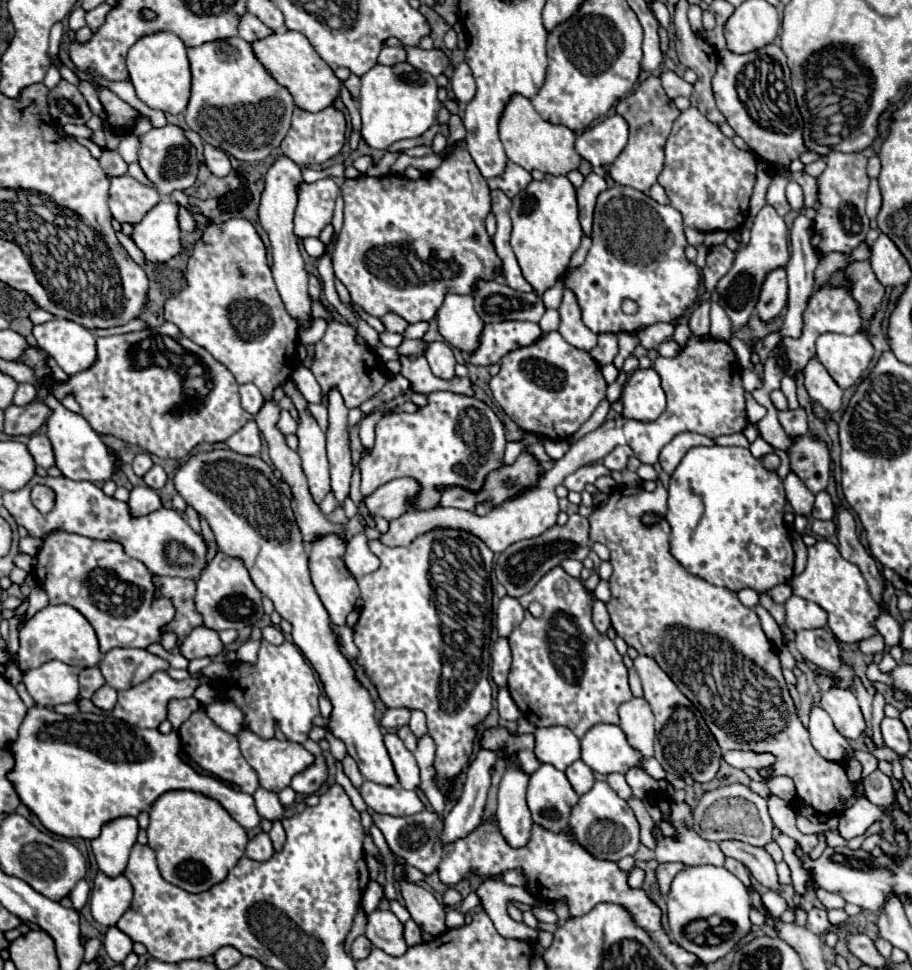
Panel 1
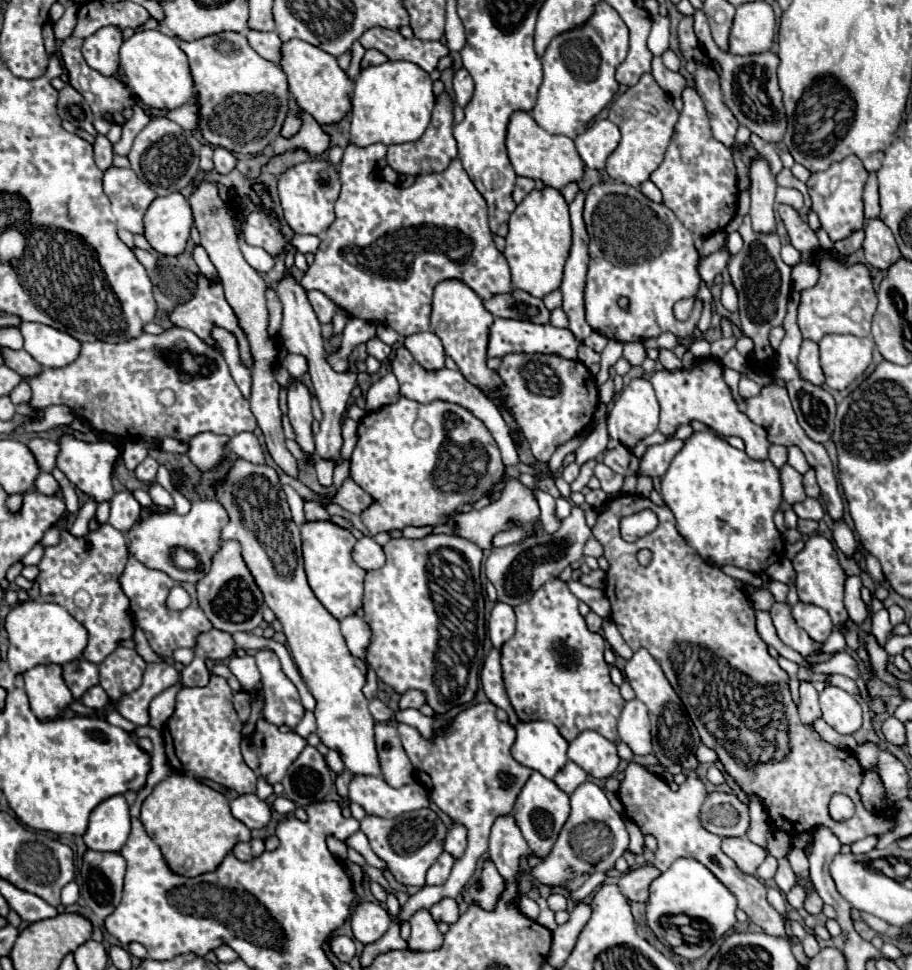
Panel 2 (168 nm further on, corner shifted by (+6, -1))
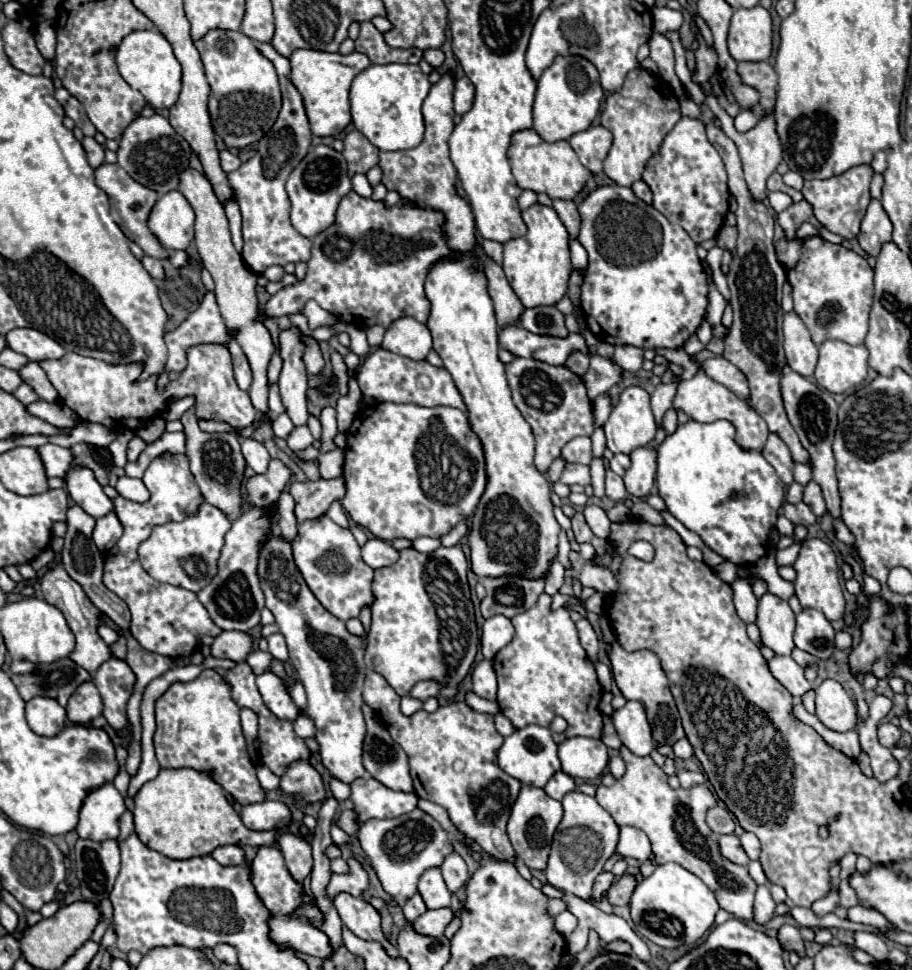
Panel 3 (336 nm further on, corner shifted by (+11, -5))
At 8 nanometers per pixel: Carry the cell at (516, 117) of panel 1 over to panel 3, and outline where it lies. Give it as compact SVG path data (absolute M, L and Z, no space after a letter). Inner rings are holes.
M518 130L512 136L512 144L508 148L508 160L512 166L512 174L520 188L534 190L534 192L546 192L552 200L574 200L578 192L584 188L590 172L580 164L576 152L566 140L560 142L546 142L542 140L536 130Z

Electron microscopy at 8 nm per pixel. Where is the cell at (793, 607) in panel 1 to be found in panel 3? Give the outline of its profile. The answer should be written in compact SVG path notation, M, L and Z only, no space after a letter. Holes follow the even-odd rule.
M802 610L796 616L794 644L814 654L818 660L826 660L834 652L834 628L822 612Z

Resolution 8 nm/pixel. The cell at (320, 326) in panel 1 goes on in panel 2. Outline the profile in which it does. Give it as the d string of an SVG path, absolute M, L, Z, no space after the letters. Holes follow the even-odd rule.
M317 290L307 292L307 296L309 296L309 302L311 302L311 306L313 306L319 322L321 322L321 324L329 324L329 322L333 320L335 312L337 312L337 306L335 306L325 294L321 294L321 292L317 292Z

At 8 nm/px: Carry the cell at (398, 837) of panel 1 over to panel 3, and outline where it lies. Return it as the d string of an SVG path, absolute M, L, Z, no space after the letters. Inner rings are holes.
M420 808L392 820L366 820L360 826L356 838L370 858L370 864L376 870L384 890L400 906L404 906L406 900L416 894L418 878L422 876L422 872L432 866L440 866L444 862L444 856L454 850L442 826Z

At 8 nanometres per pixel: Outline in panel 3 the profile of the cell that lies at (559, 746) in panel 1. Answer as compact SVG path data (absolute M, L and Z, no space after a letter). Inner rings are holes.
M536 724L526 726L522 730L514 730L514 734L504 740L504 744L498 752L498 764L506 774L520 780L522 784L534 784L534 786L542 788L560 770L558 746L552 740L552 734L548 728L536 726Z

